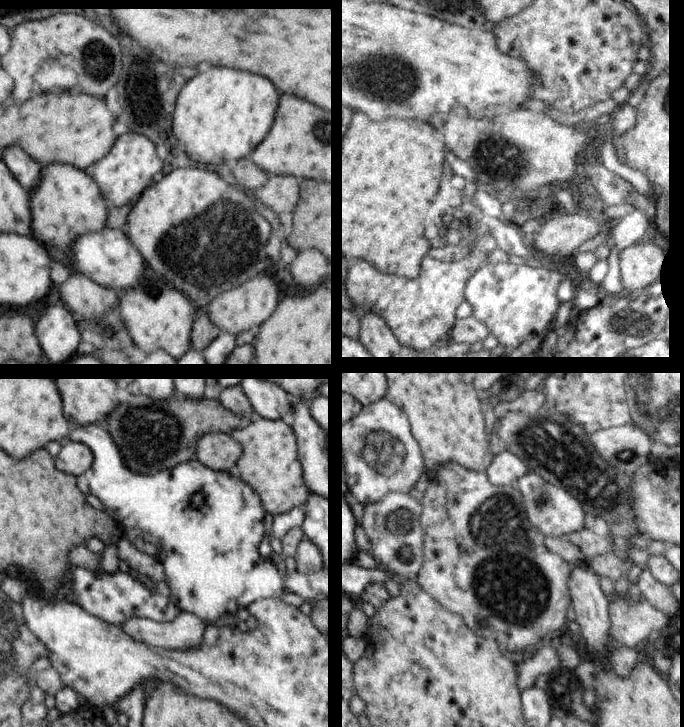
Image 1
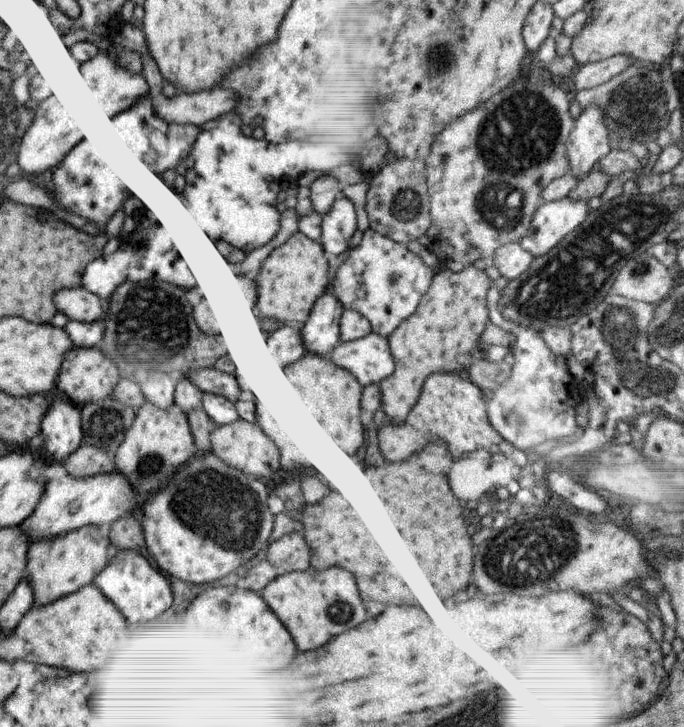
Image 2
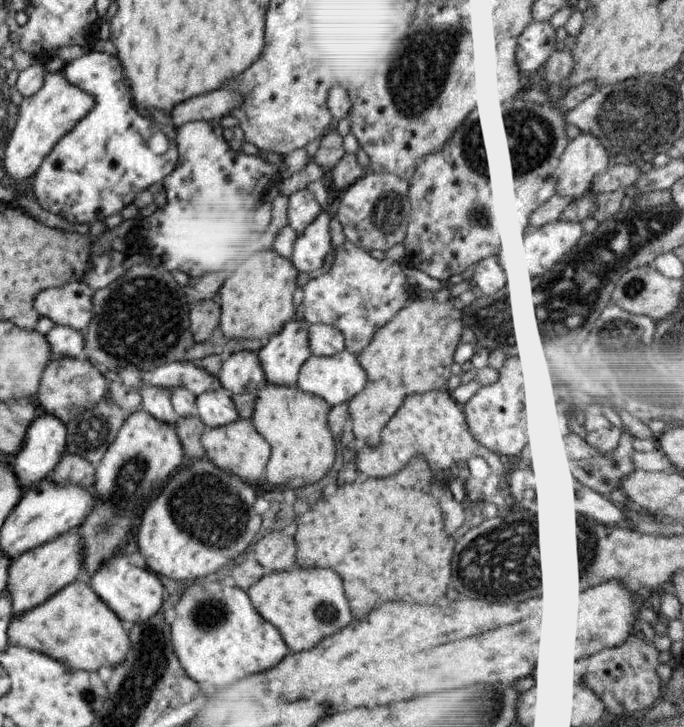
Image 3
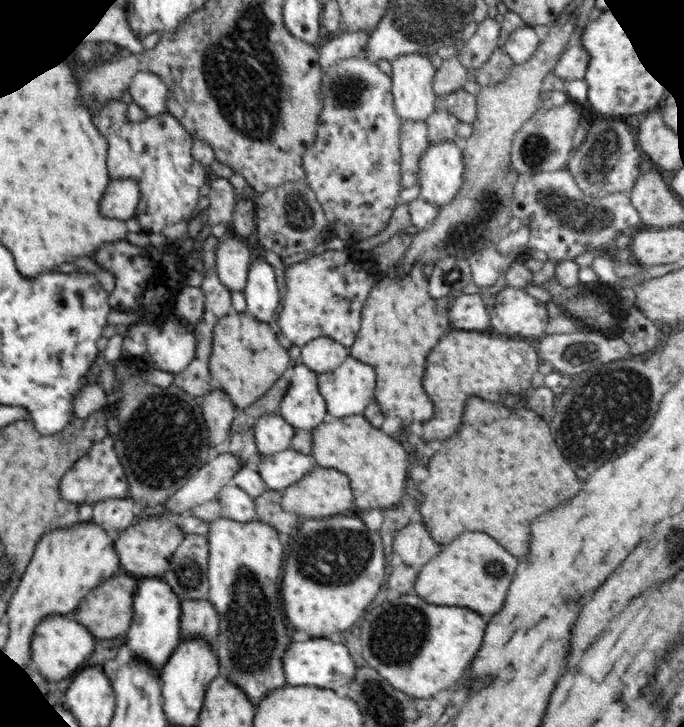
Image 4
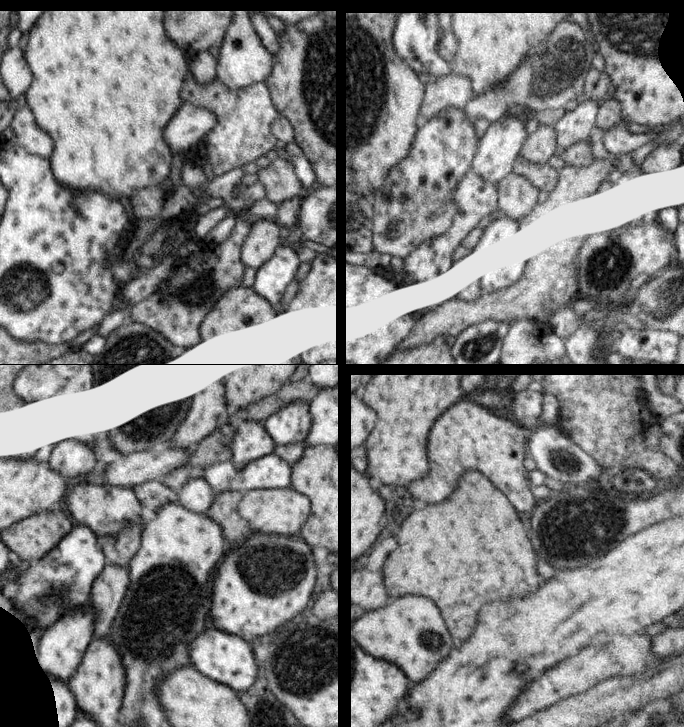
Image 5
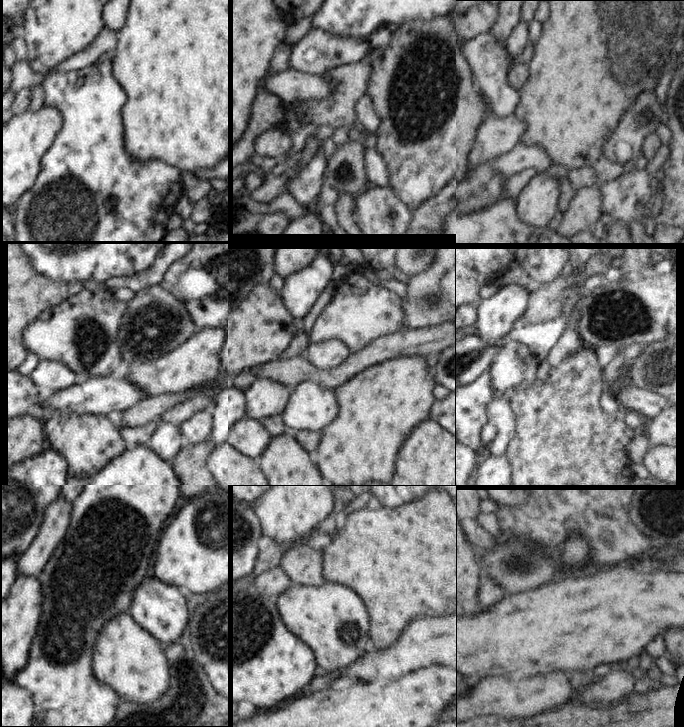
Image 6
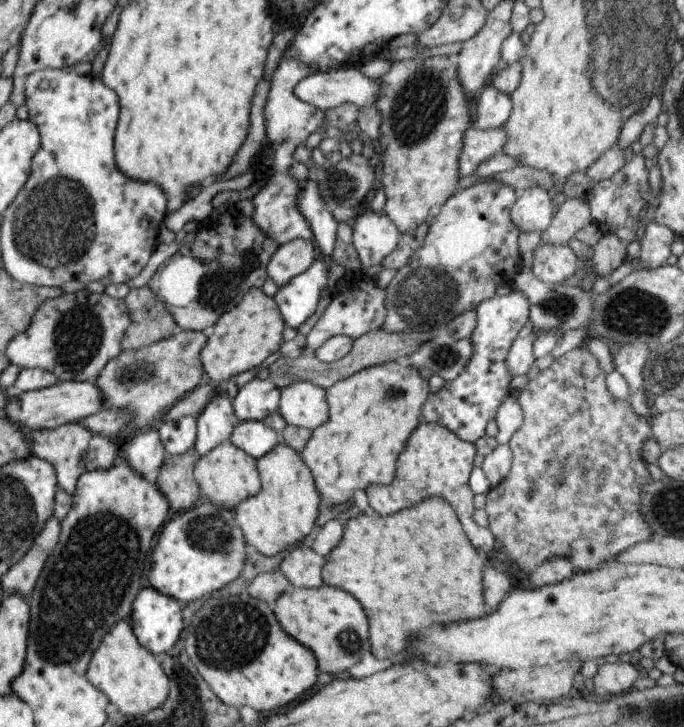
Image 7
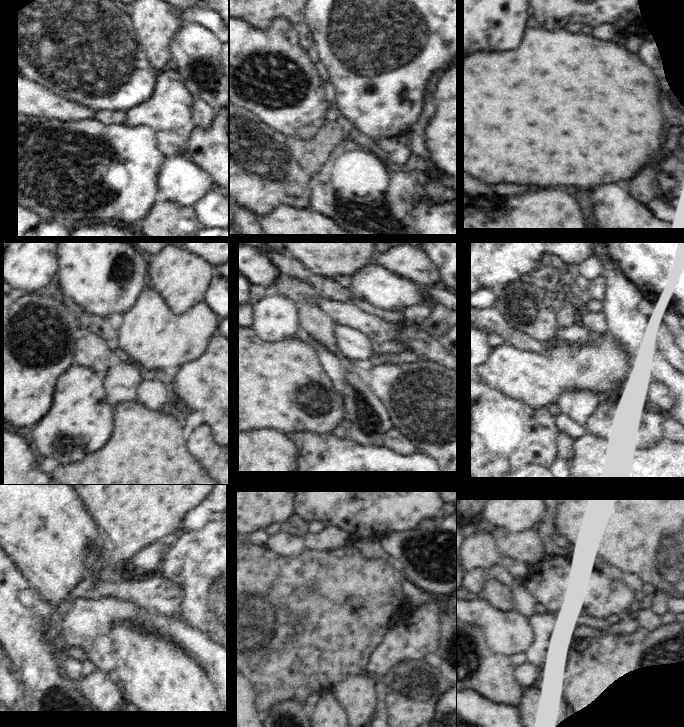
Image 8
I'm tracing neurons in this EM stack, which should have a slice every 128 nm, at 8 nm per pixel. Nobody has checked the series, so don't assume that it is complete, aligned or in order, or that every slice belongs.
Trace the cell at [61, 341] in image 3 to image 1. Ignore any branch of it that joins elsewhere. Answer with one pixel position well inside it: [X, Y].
[210, 554]

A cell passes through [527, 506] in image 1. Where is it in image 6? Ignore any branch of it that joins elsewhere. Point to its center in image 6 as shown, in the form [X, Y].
[496, 315]

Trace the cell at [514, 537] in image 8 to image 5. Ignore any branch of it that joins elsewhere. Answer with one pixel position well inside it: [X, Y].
[540, 146]

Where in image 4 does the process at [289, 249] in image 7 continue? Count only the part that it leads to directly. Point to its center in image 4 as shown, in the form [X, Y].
[233, 260]

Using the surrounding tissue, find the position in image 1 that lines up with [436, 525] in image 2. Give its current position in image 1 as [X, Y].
[406, 187]

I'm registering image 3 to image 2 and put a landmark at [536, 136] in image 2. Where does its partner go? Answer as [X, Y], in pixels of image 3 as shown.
[537, 144]

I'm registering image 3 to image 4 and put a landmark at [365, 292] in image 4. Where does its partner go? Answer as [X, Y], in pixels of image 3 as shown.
[392, 320]

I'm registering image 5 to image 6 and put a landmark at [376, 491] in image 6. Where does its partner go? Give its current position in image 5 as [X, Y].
[417, 502]

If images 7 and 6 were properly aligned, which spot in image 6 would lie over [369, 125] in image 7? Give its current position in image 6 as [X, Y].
[374, 116]

